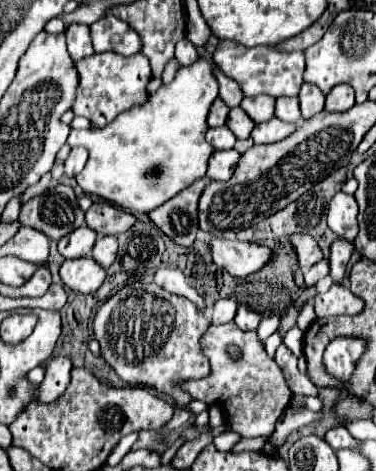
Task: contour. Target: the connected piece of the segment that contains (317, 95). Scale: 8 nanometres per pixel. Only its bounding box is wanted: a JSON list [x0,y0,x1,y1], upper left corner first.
[298,84,324,118]

